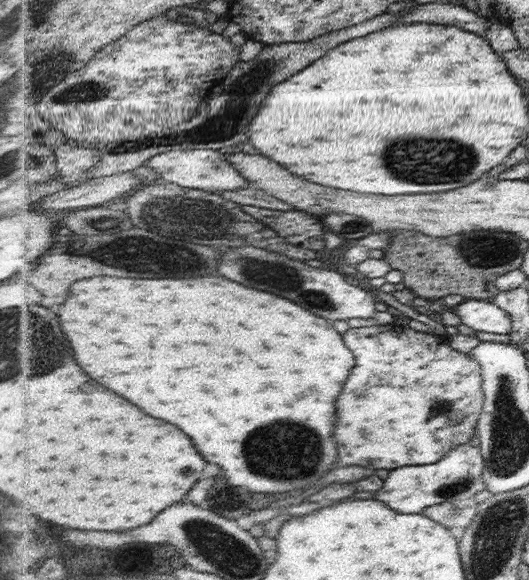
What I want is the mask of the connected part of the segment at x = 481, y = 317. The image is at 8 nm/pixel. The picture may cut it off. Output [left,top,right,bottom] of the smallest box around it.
[457,299,512,334]

